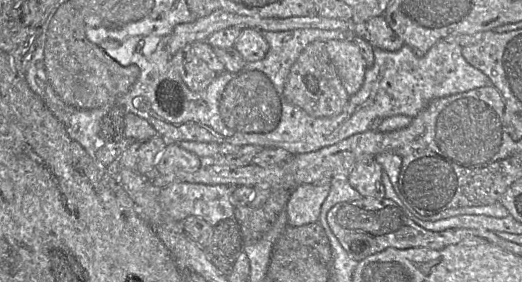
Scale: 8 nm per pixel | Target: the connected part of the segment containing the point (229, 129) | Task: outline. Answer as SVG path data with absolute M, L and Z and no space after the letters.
M301 28L301 29L293 29L293 30L286 30L286 31L261 31L261 32L269 44L269 51L263 59L258 60L258 61L247 62L246 65L238 72L227 72L225 70L225 72L218 74L216 78L208 85L208 87L206 87L204 90L201 90L201 91L190 90L188 86L182 80L181 76L173 68L172 63L171 63L171 58L173 57L173 55L170 55L170 53L168 52L168 45L167 45L167 51L162 50L162 49L155 50L155 52L148 59L146 59L141 54L141 52L138 51L137 49L134 53L134 56L138 58L138 67L140 68L140 75L138 79L130 87L127 93L125 93L124 95L121 95L118 99L115 100L114 104L107 104L100 108L80 109L80 108L76 108L64 103L61 100L61 98L55 93L55 91L52 89L51 85L48 82L48 79L46 76L46 66L44 65L45 59L43 59L42 55L40 59L40 51L38 51L38 47L34 48L32 57L25 71L24 78L28 86L30 87L30 89L42 99L42 101L45 103L47 108L53 113L53 115L56 118L60 117L61 119L63 119L67 123L68 126L70 125L70 123L75 124L74 125L75 129L77 129L78 125L83 125L83 126L94 125L96 121L101 121L102 118L109 112L109 110L114 105L117 105L117 106L122 106L125 109L126 113L132 113L133 115L137 115L145 119L148 123L150 123L154 127L158 135L163 137L167 142L180 143L182 141L193 141L193 142L215 142L219 144L230 143L230 144L235 144L238 146L256 145L263 148L282 148L290 152L292 155L318 151L324 147L335 145L341 142L342 140L347 139L350 136L353 136L358 133L363 133L370 129L370 125L375 118L378 118L378 117L386 118L386 117L390 117L394 115L407 115L413 118L417 116L423 109L425 109L427 105L434 99L447 97L447 96L462 93L462 92L468 92L473 89L491 85L490 79L483 72L476 69L465 60L465 58L462 55L462 46L457 44L456 42L445 41L444 39L440 40L437 43L435 43L423 56L417 56L415 52L412 50L412 48L409 47L408 45L404 45L398 51L385 51L379 48L374 48L374 63L371 67L368 67L366 69L364 83L362 87L356 94L350 96L349 101L347 105L345 106L345 108L343 109L343 111L339 115L333 116L333 117L312 117L308 115L301 108L289 103L284 96L285 82L289 75L292 65L297 60L297 58L299 57L300 53L304 50L304 48L313 41L316 41L316 40L328 41L331 39L351 39L351 37L356 34L342 32L340 30L325 30L325 29L319 29L319 28Z

